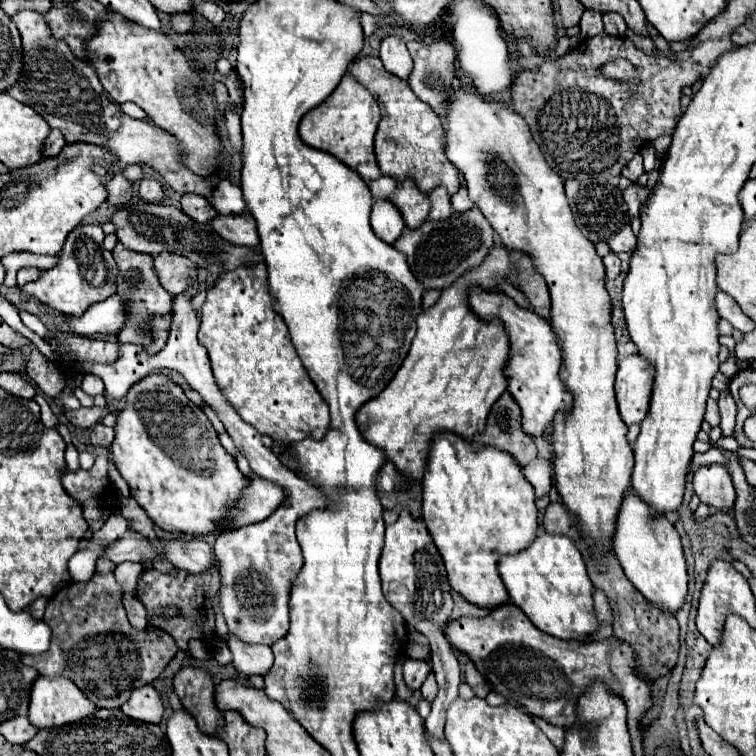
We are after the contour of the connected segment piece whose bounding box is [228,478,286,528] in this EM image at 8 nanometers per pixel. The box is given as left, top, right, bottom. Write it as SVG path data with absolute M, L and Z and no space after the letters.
M254 478L250 486L242 492L240 504L232 508L234 516L230 518L228 528L238 528L266 520L266 516L270 516L282 504L284 498L286 496L278 484L272 484L270 480Z

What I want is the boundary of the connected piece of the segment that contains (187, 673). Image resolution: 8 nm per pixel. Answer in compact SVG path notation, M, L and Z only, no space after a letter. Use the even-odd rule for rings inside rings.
M182 668L174 676L174 692L180 696L184 710L194 716L200 732L214 736L220 712L214 704L212 676L202 668Z

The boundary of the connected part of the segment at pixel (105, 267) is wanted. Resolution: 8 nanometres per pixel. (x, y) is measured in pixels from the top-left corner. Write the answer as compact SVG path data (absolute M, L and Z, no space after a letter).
M100 226L74 228L74 232L70 232L70 236L66 238L58 266L52 270L44 270L40 280L22 286L22 290L38 298L42 304L48 304L56 312L62 312L66 316L82 316L92 304L102 302L116 292L114 268L118 276L118 266L112 258L112 252L102 246L102 240L104 232Z

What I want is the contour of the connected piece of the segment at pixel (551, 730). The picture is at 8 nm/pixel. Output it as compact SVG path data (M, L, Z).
M534 718L534 722L538 722L538 728L542 728L546 732L546 736L550 738L550 742L556 744L556 748L562 752L562 746L564 746L564 730L560 726L552 726L548 724L546 720L542 722L540 718Z

